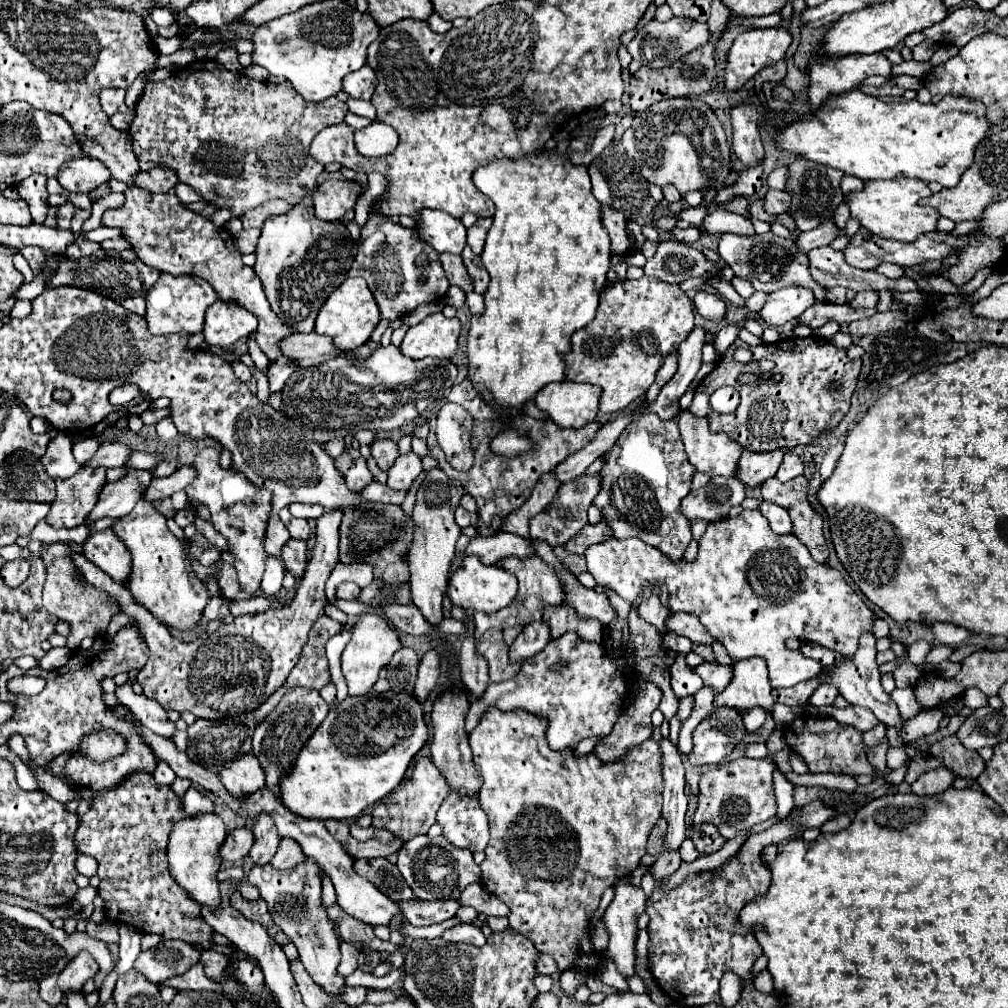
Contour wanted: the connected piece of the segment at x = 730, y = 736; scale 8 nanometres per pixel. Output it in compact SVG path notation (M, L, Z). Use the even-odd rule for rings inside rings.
M718 707L694 729L694 749L690 753L690 763L696 767L724 763L736 743L746 737L746 733L748 731L740 711Z

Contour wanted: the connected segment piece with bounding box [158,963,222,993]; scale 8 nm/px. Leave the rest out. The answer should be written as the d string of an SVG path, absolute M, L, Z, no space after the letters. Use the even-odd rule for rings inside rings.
M198 963L194 965L190 971L186 971L180 977L174 979L166 979L166 983L158 983L158 985L166 985L166 987L174 987L178 991L198 991L198 989L210 989L210 991L222 991L222 987L214 981L210 981L204 975L204 967Z

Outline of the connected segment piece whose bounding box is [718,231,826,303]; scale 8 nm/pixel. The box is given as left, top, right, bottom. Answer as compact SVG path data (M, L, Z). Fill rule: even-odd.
M768 231L764 235L724 233L718 243L718 255L726 261L728 267L732 267L732 271L738 277L750 279L750 283L756 291L776 291L782 287L806 287L806 289L814 291L816 303L826 301L826 289L812 279L812 275L808 271L808 265L810 265L808 255L802 255L802 251L798 251L798 247L794 247L794 239L778 237L772 231Z

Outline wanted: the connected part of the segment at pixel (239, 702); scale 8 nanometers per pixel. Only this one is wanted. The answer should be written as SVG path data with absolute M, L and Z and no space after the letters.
M338 509L326 511L318 517L314 527L314 547L292 603L282 609L268 609L264 613L236 617L230 625L222 625L210 637L194 641L176 639L166 625L150 615L150 611L138 607L138 603L130 599L130 591L126 591L126 587L114 583L106 573L94 567L94 563L84 559L82 553L74 553L74 563L86 575L84 579L88 583L118 599L122 613L138 619L150 649L150 659L138 673L138 683L144 687L144 695L156 699L166 711L190 711L202 719L224 719L258 709L278 687L286 683L286 677L298 663L302 647L308 641L308 631L320 613L324 613L328 603L324 585L338 563L340 519L342 511Z

